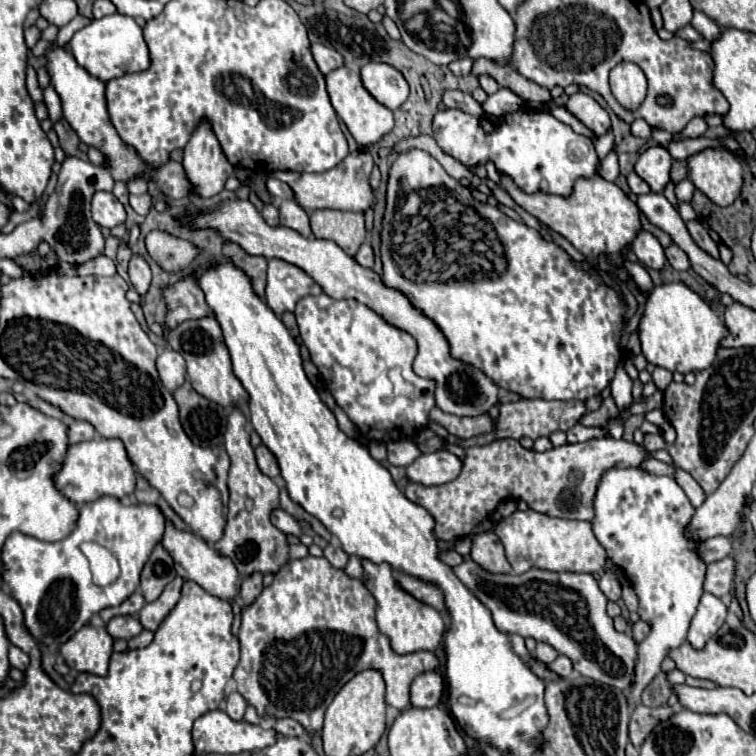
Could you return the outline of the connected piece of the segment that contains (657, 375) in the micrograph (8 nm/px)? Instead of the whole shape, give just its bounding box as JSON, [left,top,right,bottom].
[652,366,672,390]

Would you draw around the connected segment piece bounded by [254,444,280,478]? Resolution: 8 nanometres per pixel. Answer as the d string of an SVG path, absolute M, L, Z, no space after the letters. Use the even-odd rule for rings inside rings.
M260 444L256 450L256 462L258 462L258 468L262 474L270 476L270 478L276 478L280 476L280 470L278 470L278 464L274 460L274 456L268 452L268 448L264 444Z

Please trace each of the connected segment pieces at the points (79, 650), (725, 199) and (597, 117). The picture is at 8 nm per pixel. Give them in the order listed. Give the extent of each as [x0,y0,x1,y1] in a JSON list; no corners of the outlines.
[[60,626,114,676],[686,148,742,206],[566,92,610,136]]

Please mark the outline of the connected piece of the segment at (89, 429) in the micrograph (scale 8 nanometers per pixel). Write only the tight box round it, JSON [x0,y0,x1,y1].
[68,420,96,444]

